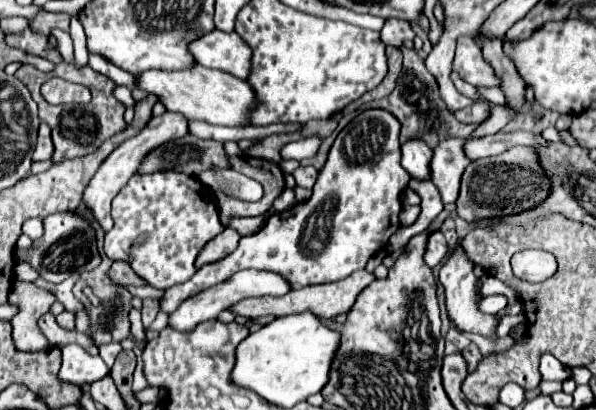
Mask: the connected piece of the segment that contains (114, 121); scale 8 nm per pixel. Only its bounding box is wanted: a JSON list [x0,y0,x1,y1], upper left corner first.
[16,58,128,162]

